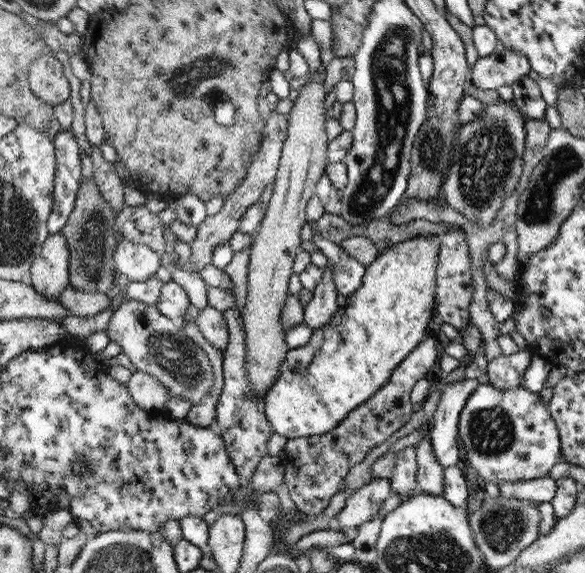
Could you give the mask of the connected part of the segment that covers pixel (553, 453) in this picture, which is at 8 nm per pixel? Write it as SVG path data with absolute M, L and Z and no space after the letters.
M485 379L480 381L461 412L459 437L464 442L468 462L476 469L483 484L548 477L549 470L559 462L562 446L555 419L537 392L520 386L499 390Z

